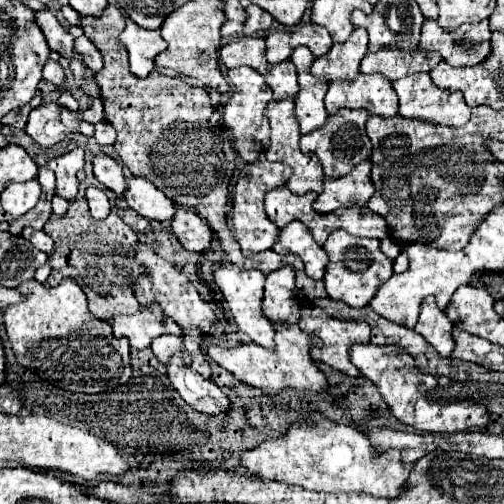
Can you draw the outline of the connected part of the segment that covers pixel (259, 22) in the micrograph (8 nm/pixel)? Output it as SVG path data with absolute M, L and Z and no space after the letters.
M249 5L247 7L247 21L245 21L245 25L243 25L243 33L249 37L253 37L253 35L261 35L263 31L269 31L271 29L271 25L273 25L273 17L265 11L265 9L261 9L261 7L257 7L257 5Z

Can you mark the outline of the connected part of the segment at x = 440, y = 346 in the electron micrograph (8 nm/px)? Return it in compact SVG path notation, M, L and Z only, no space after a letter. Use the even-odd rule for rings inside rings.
M433 297L425 299L421 303L421 313L419 321L415 325L415 331L427 339L427 343L441 355L441 357L451 357L453 351L453 339L451 339L451 321L447 315L435 305Z

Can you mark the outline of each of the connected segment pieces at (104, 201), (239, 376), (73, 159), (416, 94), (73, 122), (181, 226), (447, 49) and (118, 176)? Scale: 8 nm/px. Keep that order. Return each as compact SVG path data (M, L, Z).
M89 187L89 189L85 191L85 197L87 197L87 201L89 201L91 217L93 217L93 219L97 219L97 221L107 219L109 211L111 211L107 195L105 195L101 189L97 189L97 187Z
M277 323L275 325L275 351L267 351L255 343L243 343L235 349L225 349L221 345L213 345L207 349L207 355L219 367L223 367L231 375L235 375L237 381L241 381L249 387L261 389L267 395L279 395L283 389L297 389L297 391L309 391L313 395L323 397L327 393L327 379L315 367L315 363L309 355L309 349L322 346L321 339L303 333L299 327L283 327L281 323Z
M77 147L61 157L55 157L47 163L47 167L55 173L57 185L55 185L55 195L73 201L79 193L79 181L77 181L77 171L83 169L83 147Z
M409 75L403 79L397 79L393 83L395 93L399 95L399 115L407 119L419 119L419 121L429 121L437 125L451 125L451 127L463 127L469 121L471 107L465 103L463 95L459 93L449 93L431 81L429 75Z
M47 103L33 109L25 125L25 133L41 147L51 147L75 131L91 137L95 127L91 123L79 121L77 113L71 113L57 103Z
M179 209L175 213L175 219L171 219L171 227L173 227L173 233L177 235L179 243L187 251L203 253L213 239L211 227L195 211Z
M427 19L421 27L419 51L437 51L443 61L453 67L473 67L483 63L491 55L489 23L461 25L455 33L449 33L441 29L437 21Z
M101 153L93 159L93 173L99 179L99 183L103 183L113 193L117 193L117 197L123 197L123 193L127 191L127 181L125 181L123 169L109 155Z

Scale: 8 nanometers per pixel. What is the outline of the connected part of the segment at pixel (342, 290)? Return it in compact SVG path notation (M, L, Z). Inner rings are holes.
M333 231L323 249L329 255L329 265L323 277L327 293L333 301L343 301L349 307L365 307L377 293L379 285L393 275L393 259L383 255L379 239L363 239L353 237L347 231Z

